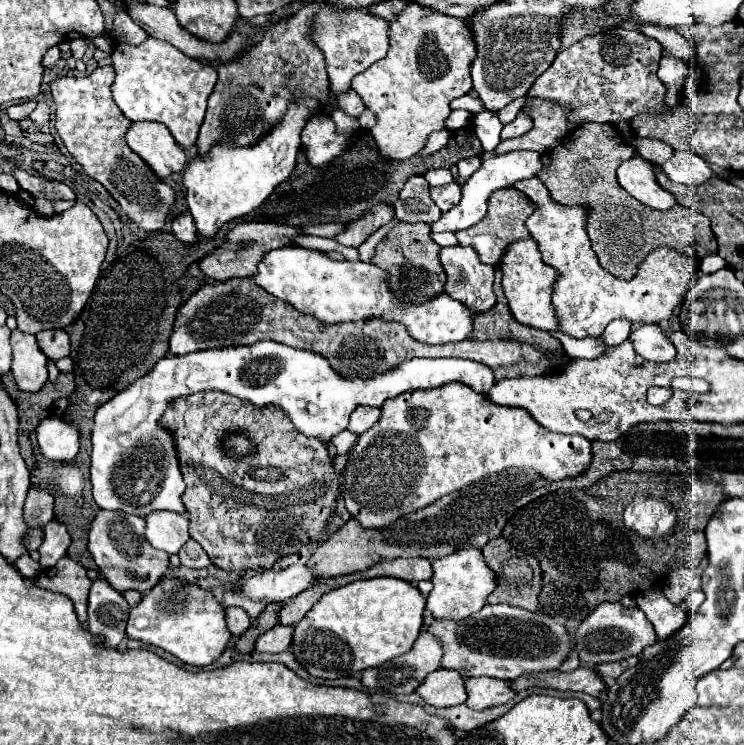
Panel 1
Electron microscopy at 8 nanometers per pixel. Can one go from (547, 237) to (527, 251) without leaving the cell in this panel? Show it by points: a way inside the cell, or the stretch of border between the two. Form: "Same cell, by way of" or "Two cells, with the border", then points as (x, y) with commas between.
Two cells, with the border (531, 236), (537, 243), (542, 261), (557, 269), (557, 272), (560, 272), (560, 278), (556, 281), (552, 300)

